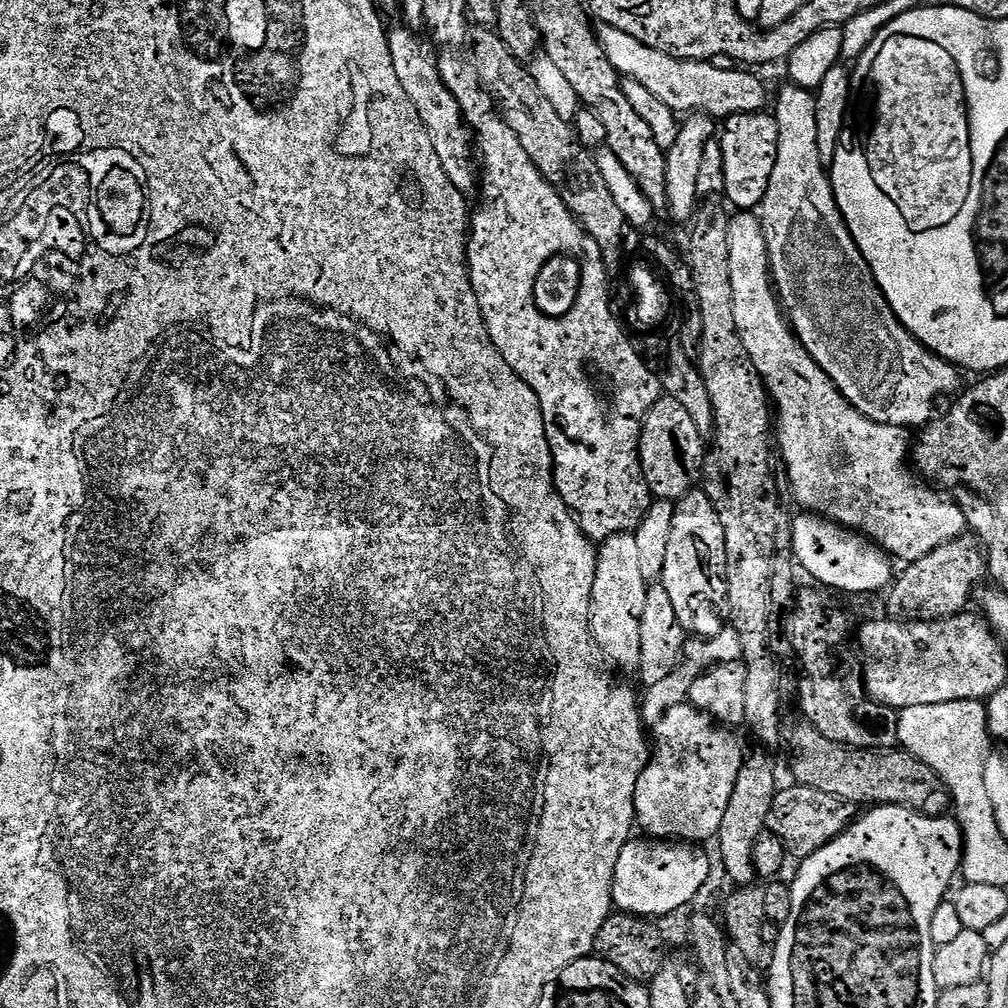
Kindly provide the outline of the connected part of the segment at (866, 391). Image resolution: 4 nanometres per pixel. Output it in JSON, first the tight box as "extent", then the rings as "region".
{"extent":[758,82,961,430],"region":[[[791,82],[774,96],[774,115],[778,126],[778,158],[766,198],[762,198],[758,215],[768,247],[768,267],[774,292],[786,313],[786,320],[800,345],[822,366],[836,383],[836,388],[860,413],[879,424],[919,430],[933,419],[932,407],[939,396],[955,397],[961,391],[961,369],[948,363],[920,344],[902,326],[886,302],[868,260],[854,242],[836,205],[829,173],[820,163],[818,125],[815,122],[815,95]]]}

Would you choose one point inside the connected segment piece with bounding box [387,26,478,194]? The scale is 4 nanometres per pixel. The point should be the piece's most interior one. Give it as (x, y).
(420, 76)

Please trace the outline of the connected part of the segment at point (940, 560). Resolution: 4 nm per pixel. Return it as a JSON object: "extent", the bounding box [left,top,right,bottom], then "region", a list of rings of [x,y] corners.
{"extent":[887,538,986,622],"region":[[[961,538],[938,546],[938,550],[926,554],[926,558],[911,561],[905,568],[908,569],[901,576],[899,573],[895,577],[894,583],[887,589],[887,615],[891,619],[905,622],[910,620],[944,620],[947,616],[959,616],[967,609],[964,607],[967,606],[968,600],[970,604],[970,599],[973,597],[978,585],[983,581],[980,579],[985,579],[986,556],[975,539]]]}

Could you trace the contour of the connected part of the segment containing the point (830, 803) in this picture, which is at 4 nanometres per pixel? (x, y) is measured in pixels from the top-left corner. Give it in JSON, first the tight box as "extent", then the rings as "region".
{"extent":[765,784,856,860],"region":[[[797,784],[790,786],[777,791],[765,816],[765,829],[774,833],[783,842],[785,851],[791,857],[794,855],[795,859],[801,860],[840,836],[855,819],[856,808],[853,804],[834,798],[832,794],[814,790],[813,787],[802,787]]]}

